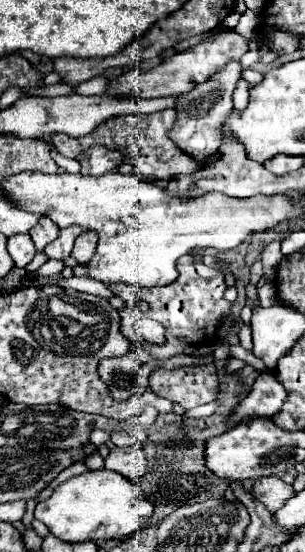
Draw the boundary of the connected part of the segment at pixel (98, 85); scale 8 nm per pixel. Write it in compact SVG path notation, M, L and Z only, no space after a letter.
M97 76L86 82L83 82L80 84L80 86L78 86L78 88L74 89L73 92L83 96L103 95L106 93L108 84L109 81L107 78Z

